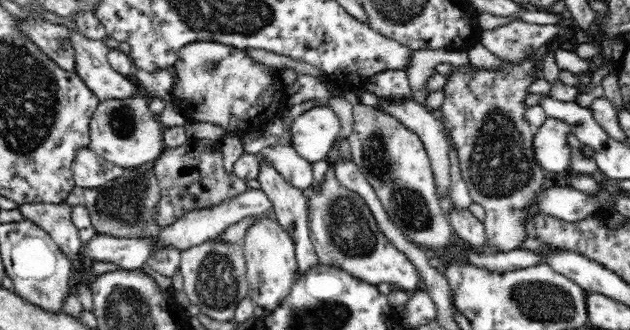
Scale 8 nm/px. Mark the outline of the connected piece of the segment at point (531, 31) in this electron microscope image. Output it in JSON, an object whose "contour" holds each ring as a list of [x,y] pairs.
{"contour":[[[514,20],[509,24],[481,32],[481,44],[502,60],[521,64],[546,48],[549,40],[566,35],[569,30],[558,24],[531,24]]]}

